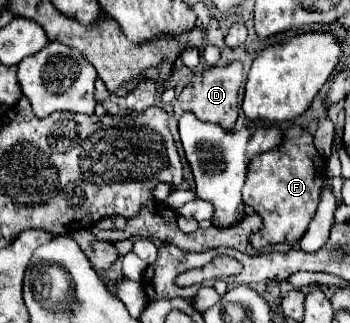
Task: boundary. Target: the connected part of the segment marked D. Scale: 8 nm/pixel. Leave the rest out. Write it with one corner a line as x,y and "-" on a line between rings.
239,61
227,65
227,67
209,67
201,75
195,75
193,81
181,91
177,101
173,103
173,115
179,121
185,111
193,113
197,119
221,125
225,131
233,131
237,121
237,101
239,101
239,89
243,83
243,65

